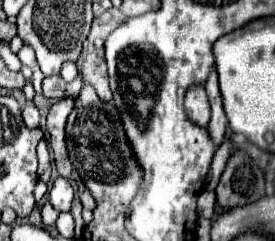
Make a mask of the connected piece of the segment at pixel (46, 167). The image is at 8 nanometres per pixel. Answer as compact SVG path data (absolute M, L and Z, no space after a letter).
M45 141L39 143L37 155L39 155L39 181L49 183L51 178L51 157L48 143L45 143Z

